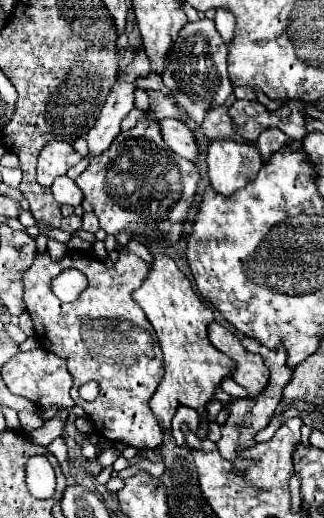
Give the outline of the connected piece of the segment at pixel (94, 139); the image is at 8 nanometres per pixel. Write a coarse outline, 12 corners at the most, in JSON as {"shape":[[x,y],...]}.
{"shape":[[140,51],[118,75],[86,135],[88,161],[104,153],[134,109],[134,81],[150,73]]}

